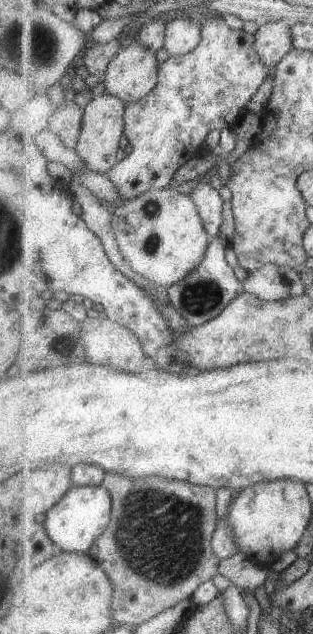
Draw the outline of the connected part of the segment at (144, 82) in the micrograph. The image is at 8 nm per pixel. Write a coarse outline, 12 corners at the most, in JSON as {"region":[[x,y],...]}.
{"region":[[133,35],[109,64],[107,95],[143,99],[159,83],[157,56]]}

